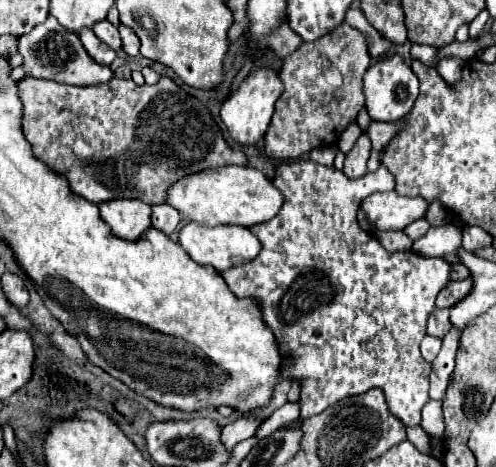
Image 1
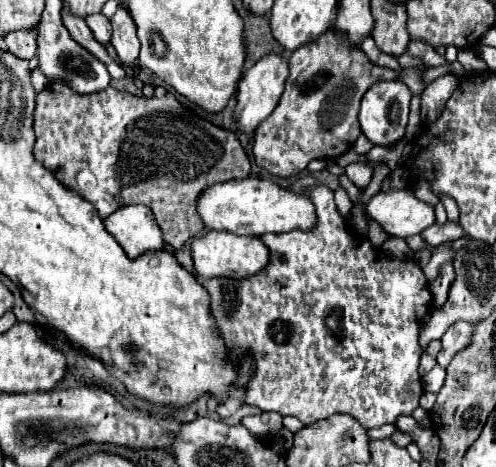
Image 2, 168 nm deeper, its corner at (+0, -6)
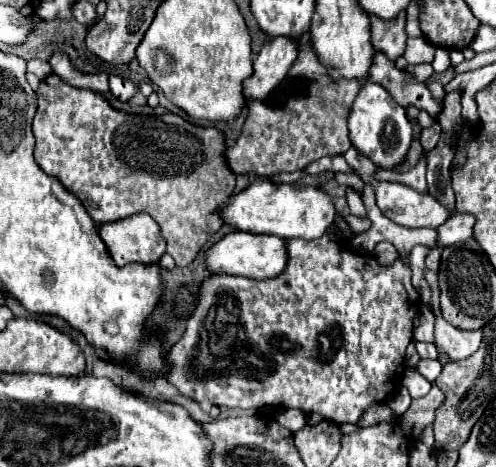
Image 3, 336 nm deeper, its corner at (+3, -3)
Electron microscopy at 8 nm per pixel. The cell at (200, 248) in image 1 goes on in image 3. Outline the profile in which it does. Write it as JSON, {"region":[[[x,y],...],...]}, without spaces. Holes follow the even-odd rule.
{"region":[[[232,231],[224,235],[208,253],[206,253],[206,267],[212,273],[224,275],[242,275],[248,279],[272,279],[278,277],[288,263],[288,249],[284,239],[276,235],[252,235],[246,231]]]}

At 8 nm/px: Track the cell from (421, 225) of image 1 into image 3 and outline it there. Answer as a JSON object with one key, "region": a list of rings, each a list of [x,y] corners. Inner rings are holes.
{"region":[[[454,213],[438,229],[438,233],[440,233],[440,247],[462,243],[462,241],[470,239],[472,233],[474,233],[474,223],[476,223],[474,215],[470,215],[470,213]]]}

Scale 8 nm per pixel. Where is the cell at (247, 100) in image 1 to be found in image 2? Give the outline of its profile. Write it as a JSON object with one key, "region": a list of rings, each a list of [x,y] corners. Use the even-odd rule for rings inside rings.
{"region":[[[269,54],[269,56],[261,58],[253,68],[249,68],[243,74],[243,78],[239,80],[239,86],[237,86],[237,106],[233,112],[233,120],[239,124],[241,132],[245,132],[247,136],[253,136],[257,126],[275,110],[275,106],[279,104],[279,98],[283,94],[287,76],[289,76],[287,60],[283,60],[277,54]]]}

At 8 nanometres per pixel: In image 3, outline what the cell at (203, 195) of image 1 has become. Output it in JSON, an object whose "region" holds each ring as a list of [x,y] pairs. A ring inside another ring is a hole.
{"region":[[[270,179],[254,181],[248,189],[238,195],[232,195],[232,201],[222,211],[224,221],[240,231],[250,233],[268,233],[282,239],[318,239],[322,237],[338,217],[334,201],[328,193],[318,187],[308,185],[284,185],[272,183]]]}

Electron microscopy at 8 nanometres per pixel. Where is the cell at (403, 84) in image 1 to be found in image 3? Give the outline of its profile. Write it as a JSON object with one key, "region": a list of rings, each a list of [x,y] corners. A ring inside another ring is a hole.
{"region":[[[368,83],[360,89],[348,119],[348,131],[352,145],[380,169],[396,169],[406,161],[406,153],[412,143],[412,123],[406,119],[406,111],[392,101],[390,93],[376,83]]]}

